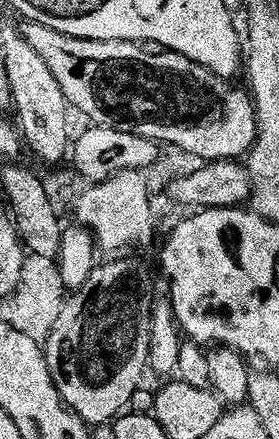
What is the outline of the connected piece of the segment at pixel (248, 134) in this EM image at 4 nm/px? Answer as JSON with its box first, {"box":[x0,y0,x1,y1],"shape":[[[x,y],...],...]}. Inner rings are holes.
{"box":[22,21,256,163],"shape":[[[24,21],[22,32],[26,43],[30,43],[30,47],[34,47],[34,51],[38,51],[38,55],[42,55],[42,60],[46,63],[46,67],[50,67],[50,71],[54,71],[54,79],[58,79],[58,87],[62,87],[69,106],[75,112],[77,109],[78,112],[85,113],[92,120],[89,122],[96,125],[119,127],[119,129],[126,131],[130,135],[142,135],[146,139],[163,143],[165,146],[182,148],[186,152],[192,152],[194,156],[208,163],[243,158],[256,141],[256,111],[251,96],[244,89],[244,93],[240,89],[235,89],[232,86],[233,82],[231,80],[214,75],[206,67],[202,67],[198,63],[186,59],[180,53],[153,51],[151,48],[145,47],[143,44],[135,41],[95,41],[94,39],[82,39],[81,37],[62,35],[62,31],[54,31],[54,27],[46,27],[37,21]]]}

